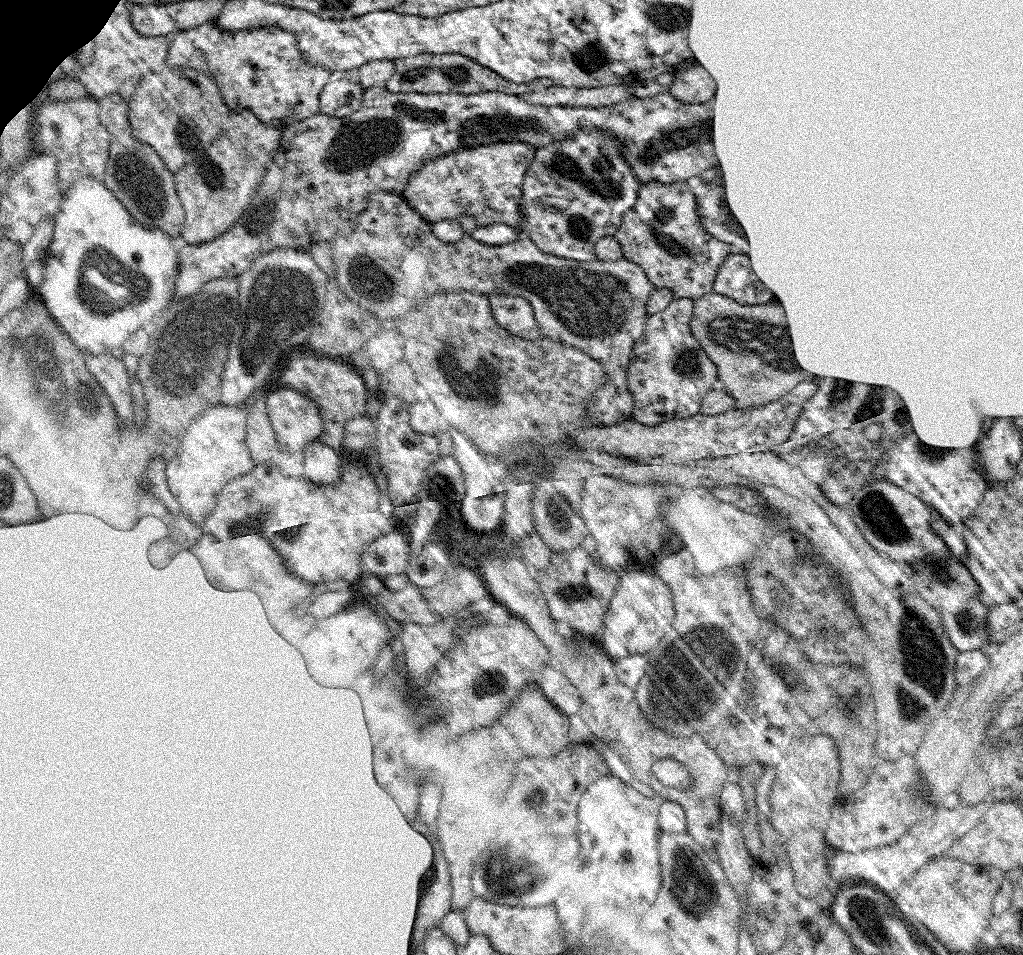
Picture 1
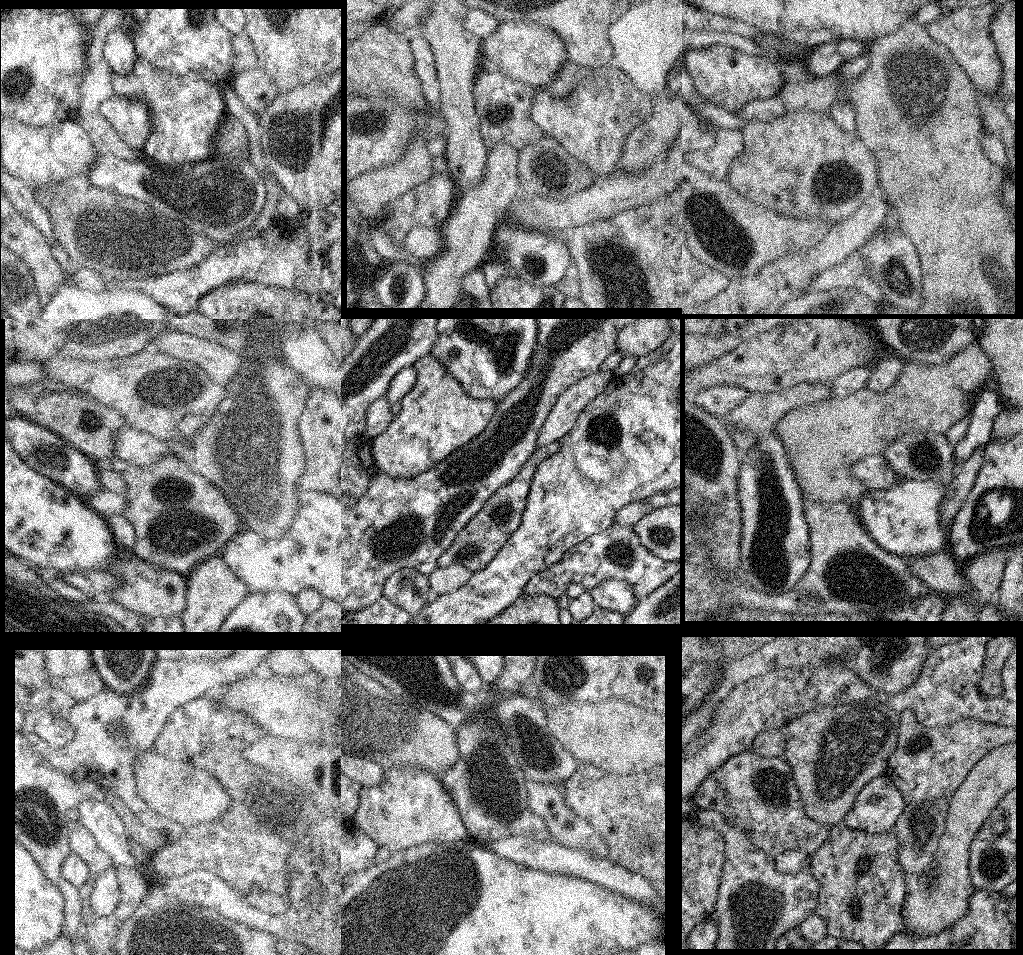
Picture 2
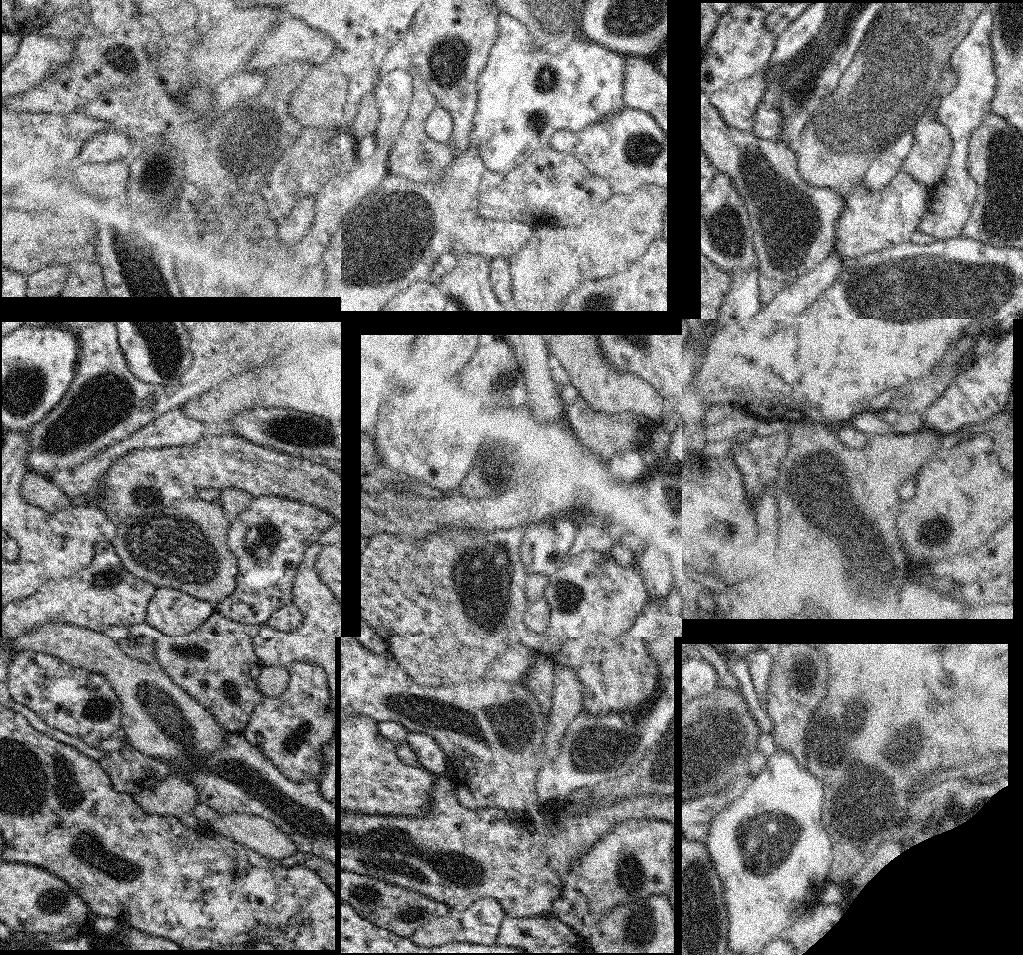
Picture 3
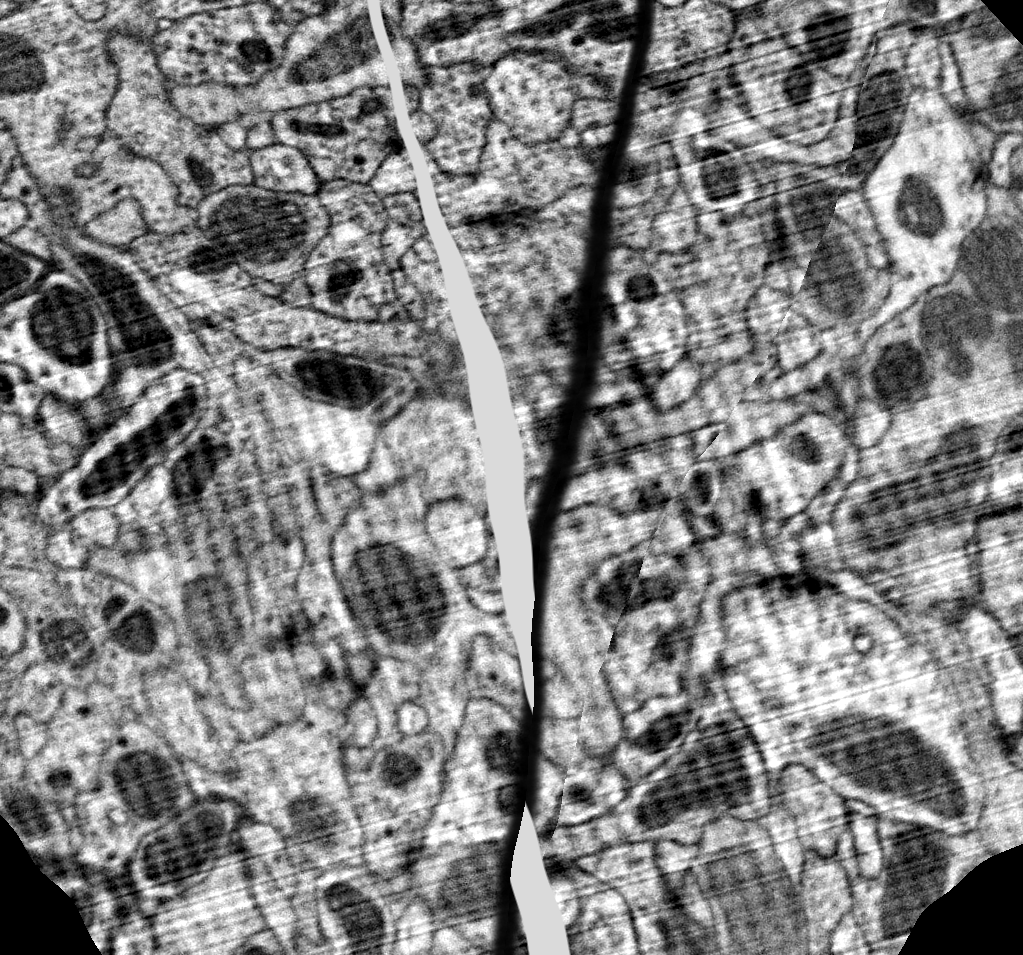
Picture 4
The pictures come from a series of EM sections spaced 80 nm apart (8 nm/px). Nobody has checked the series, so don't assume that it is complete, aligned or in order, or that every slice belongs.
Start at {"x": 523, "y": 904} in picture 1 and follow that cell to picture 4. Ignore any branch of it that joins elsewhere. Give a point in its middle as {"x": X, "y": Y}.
{"x": 576, "y": 788}

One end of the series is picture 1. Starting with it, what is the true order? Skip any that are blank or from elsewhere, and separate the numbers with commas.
1, 2, 3, 4

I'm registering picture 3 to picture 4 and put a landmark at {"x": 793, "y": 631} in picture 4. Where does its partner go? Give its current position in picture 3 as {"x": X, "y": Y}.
{"x": 784, "y": 359}

